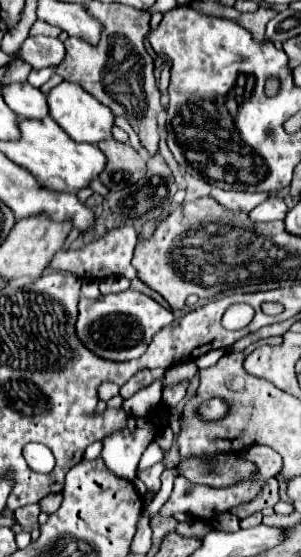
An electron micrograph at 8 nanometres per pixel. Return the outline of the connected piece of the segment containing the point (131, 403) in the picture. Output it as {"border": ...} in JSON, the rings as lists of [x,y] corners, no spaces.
{"border":[[[155,380],[151,386],[139,390],[135,396],[123,402],[123,410],[129,416],[147,416],[153,406],[159,406],[161,402],[161,380]]]}

